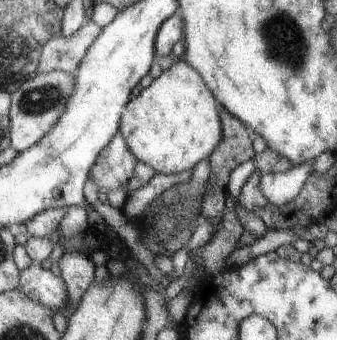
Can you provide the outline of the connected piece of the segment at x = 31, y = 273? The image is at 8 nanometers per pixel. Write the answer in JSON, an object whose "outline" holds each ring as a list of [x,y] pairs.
{"outline":[[[34,263],[26,270],[21,270],[20,278],[20,290],[38,304],[56,312],[66,310],[70,304],[66,282],[51,270],[45,270]]]}

